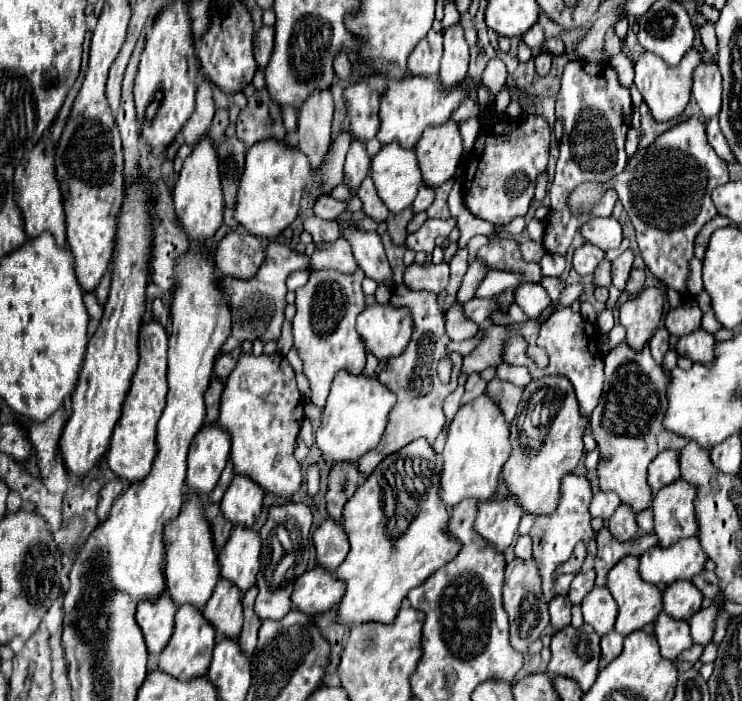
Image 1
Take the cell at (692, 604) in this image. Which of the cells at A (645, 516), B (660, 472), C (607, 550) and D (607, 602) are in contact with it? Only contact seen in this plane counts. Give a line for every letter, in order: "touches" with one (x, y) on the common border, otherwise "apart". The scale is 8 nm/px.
A: apart
B: apart
C: apart
D: apart

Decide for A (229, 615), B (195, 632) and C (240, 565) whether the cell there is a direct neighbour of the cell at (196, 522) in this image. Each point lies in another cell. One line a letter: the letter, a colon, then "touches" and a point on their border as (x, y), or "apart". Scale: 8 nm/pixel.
A: touches (211, 593)
B: touches (192, 604)
C: touches (219, 565)

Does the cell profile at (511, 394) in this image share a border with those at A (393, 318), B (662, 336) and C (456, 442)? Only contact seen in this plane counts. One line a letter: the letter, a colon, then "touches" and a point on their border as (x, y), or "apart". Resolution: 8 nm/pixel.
A: apart
B: apart
C: touches (499, 407)

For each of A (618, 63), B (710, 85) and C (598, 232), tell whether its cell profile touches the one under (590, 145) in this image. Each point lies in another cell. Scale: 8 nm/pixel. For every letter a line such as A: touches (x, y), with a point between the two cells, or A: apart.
A: touches (617, 76)
B: apart
C: touches (600, 216)

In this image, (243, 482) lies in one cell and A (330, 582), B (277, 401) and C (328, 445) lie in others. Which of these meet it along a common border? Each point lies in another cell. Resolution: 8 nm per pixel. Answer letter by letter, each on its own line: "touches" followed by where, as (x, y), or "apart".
A: apart
B: touches (253, 480)
C: apart

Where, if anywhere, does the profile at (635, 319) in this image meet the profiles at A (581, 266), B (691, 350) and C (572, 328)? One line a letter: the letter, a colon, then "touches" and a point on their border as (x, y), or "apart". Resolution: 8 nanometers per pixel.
A: apart
B: apart
C: apart

